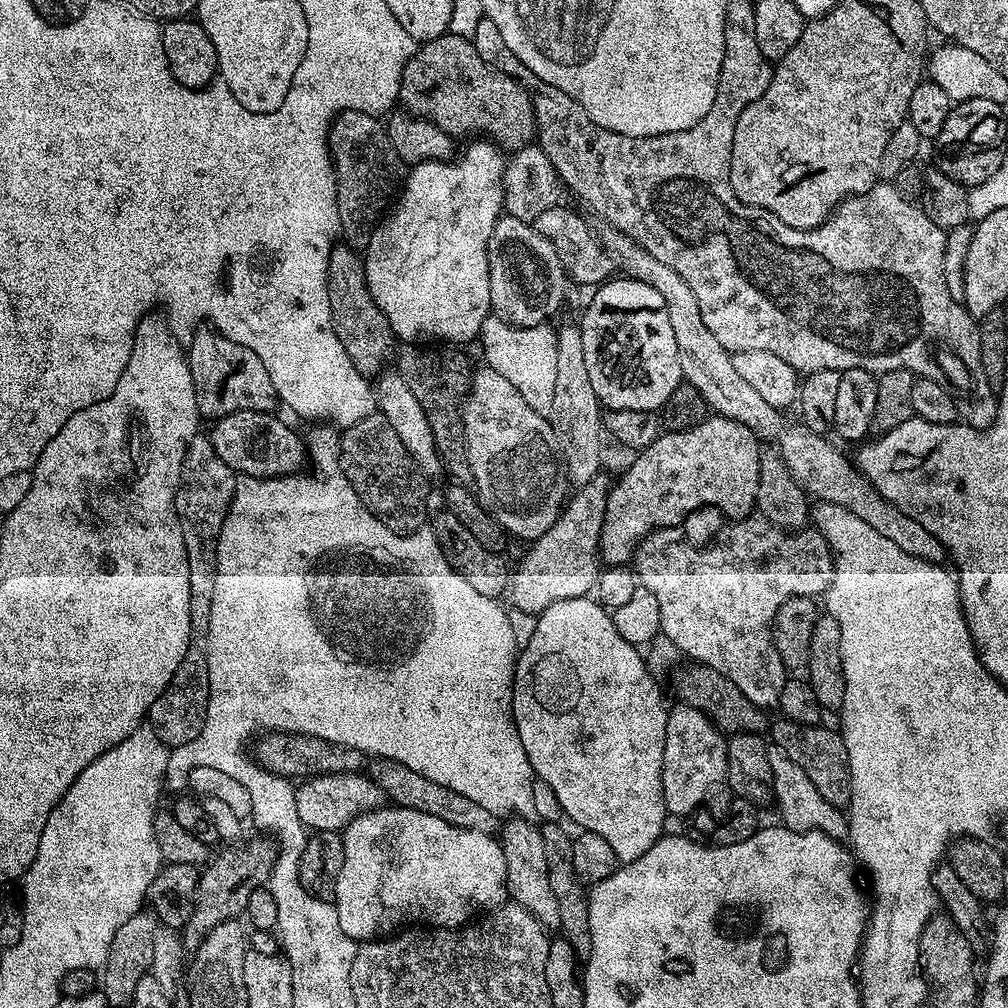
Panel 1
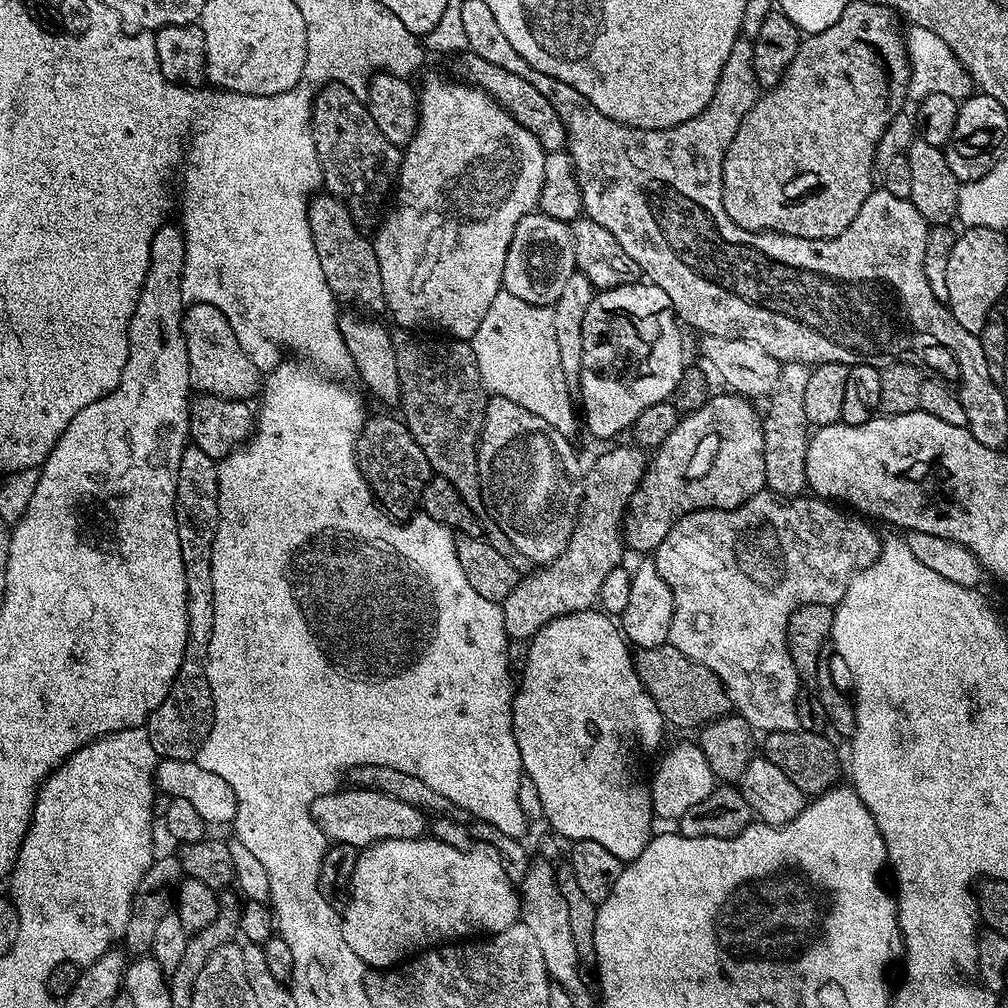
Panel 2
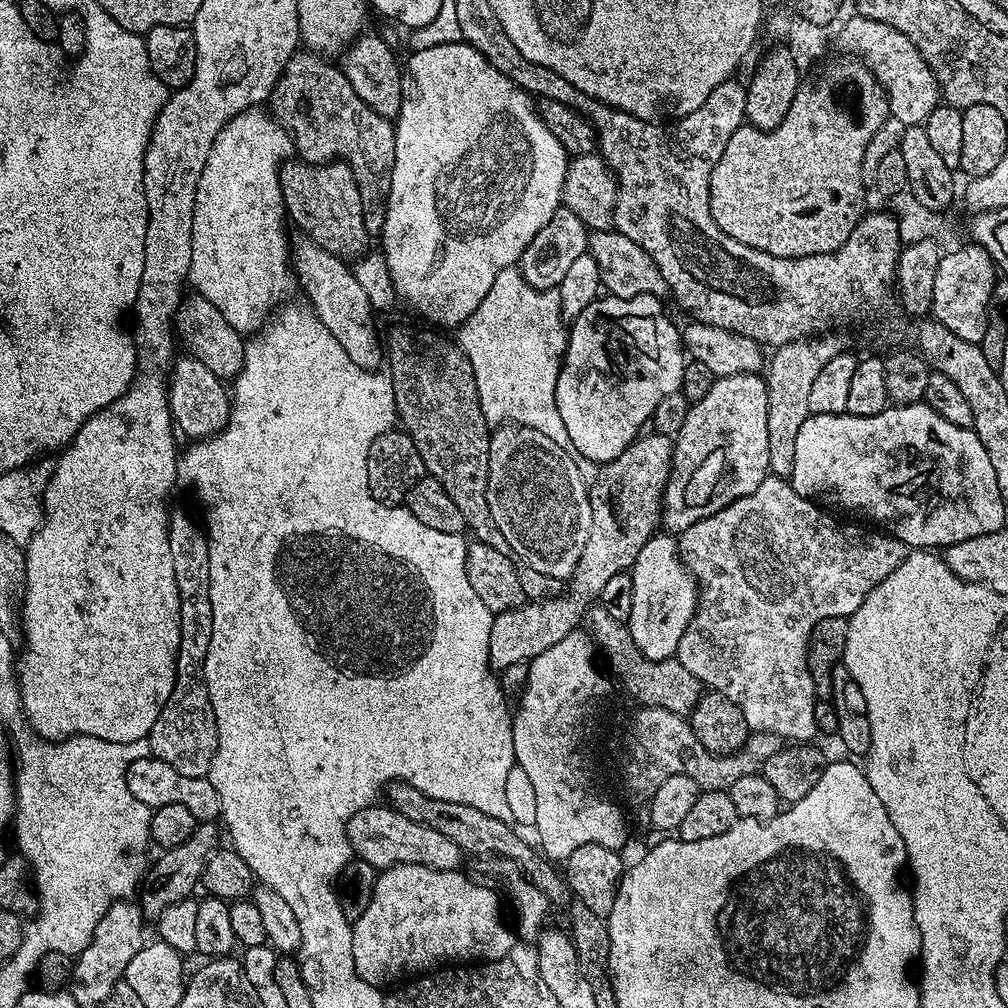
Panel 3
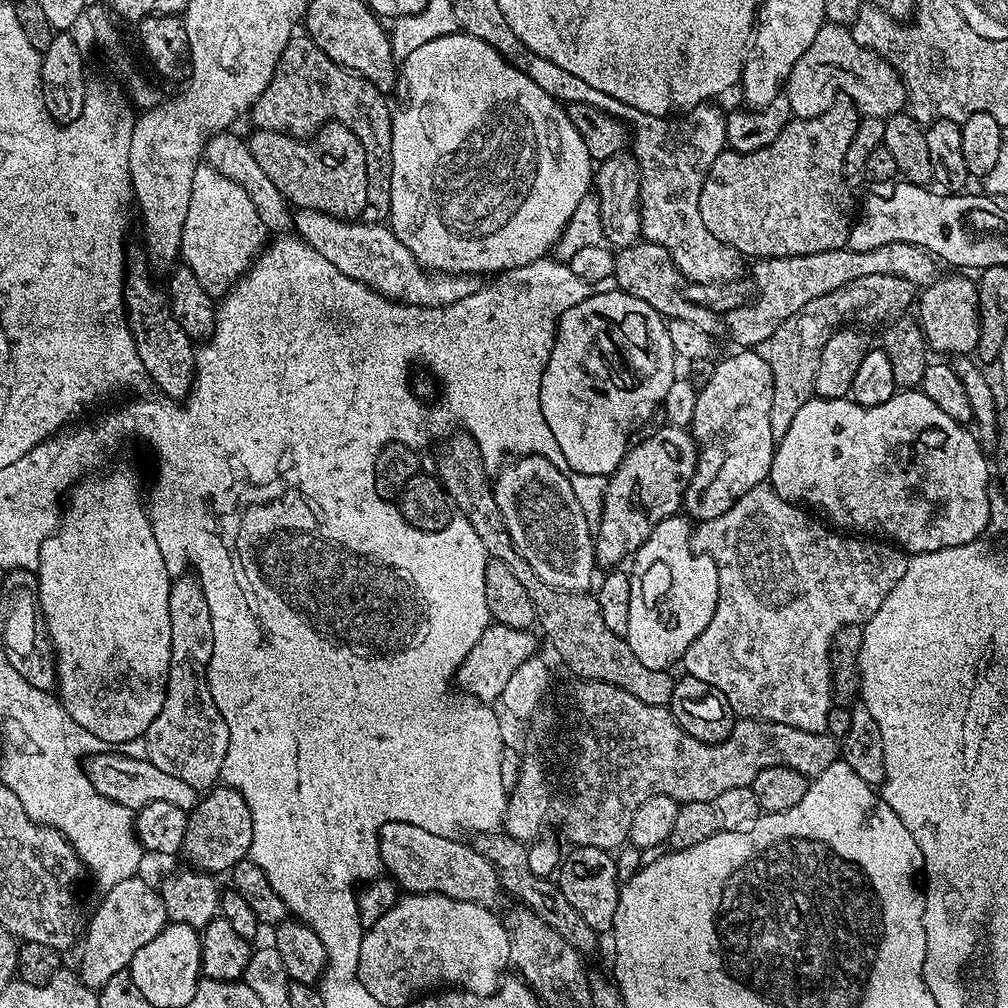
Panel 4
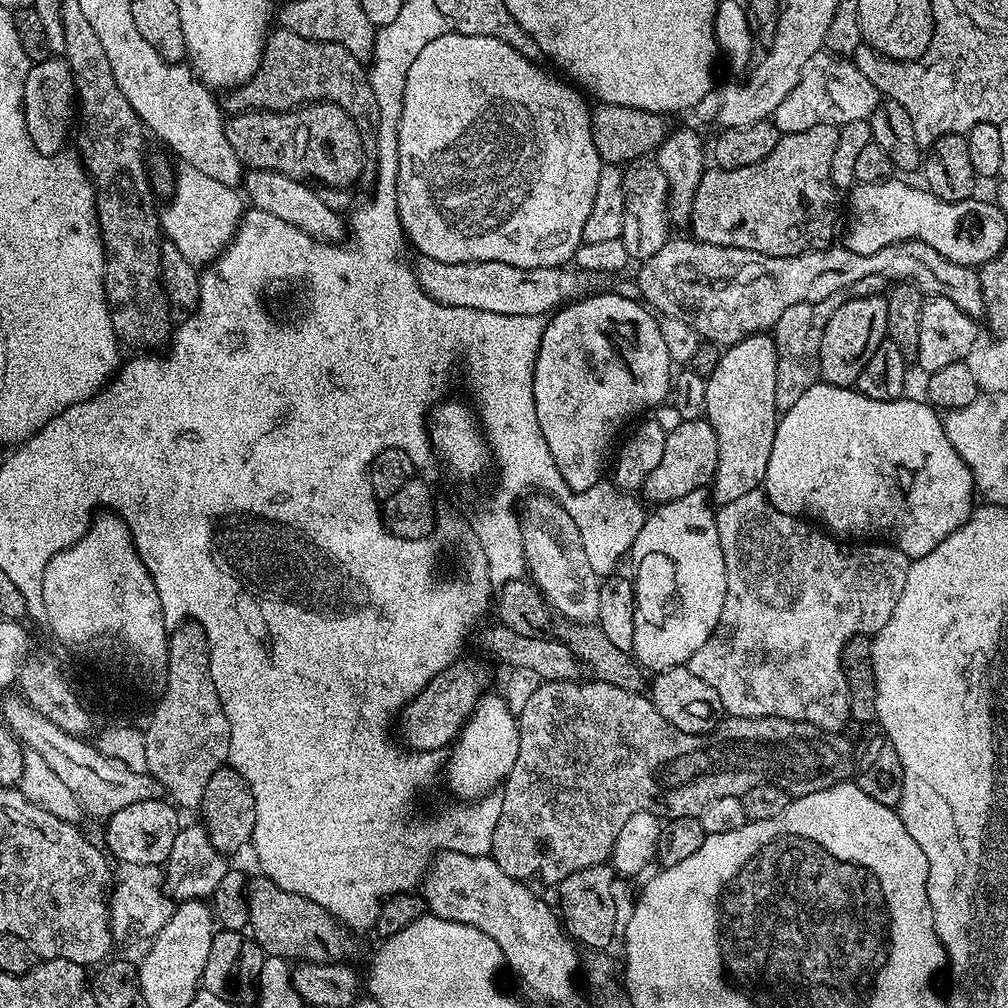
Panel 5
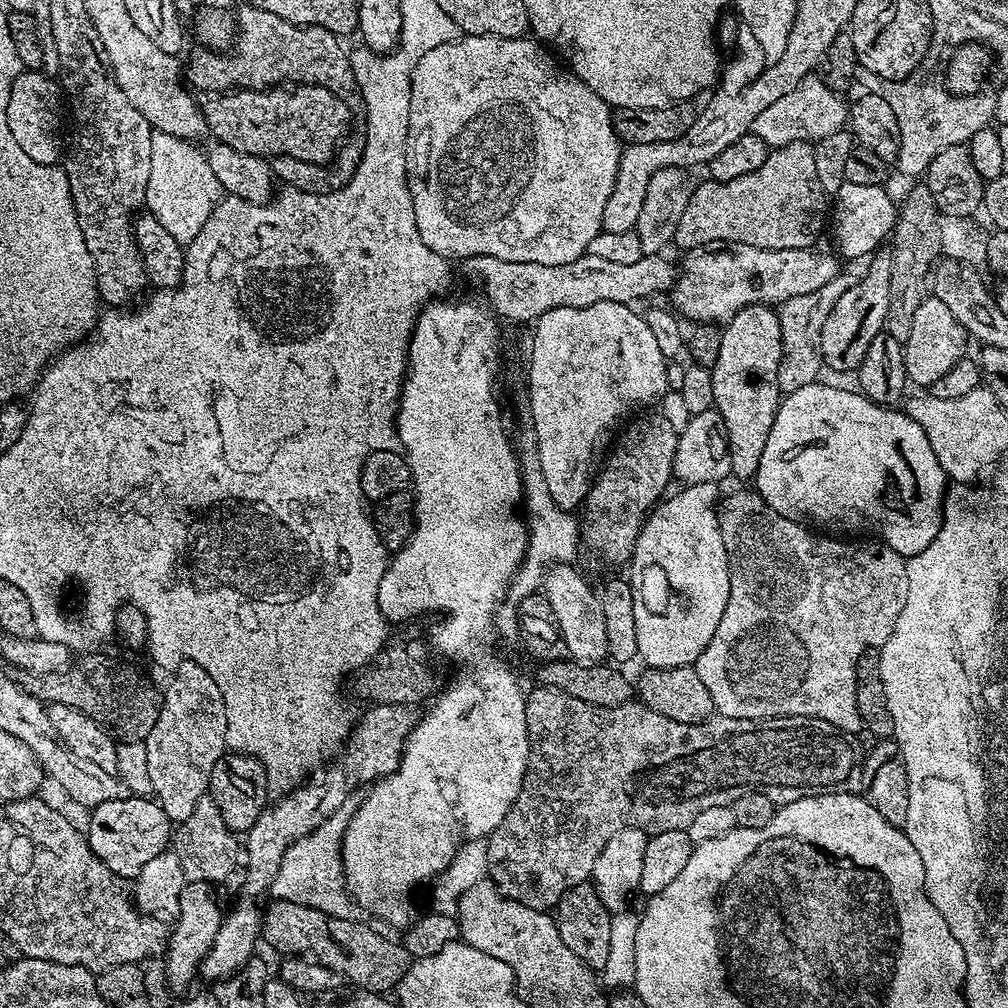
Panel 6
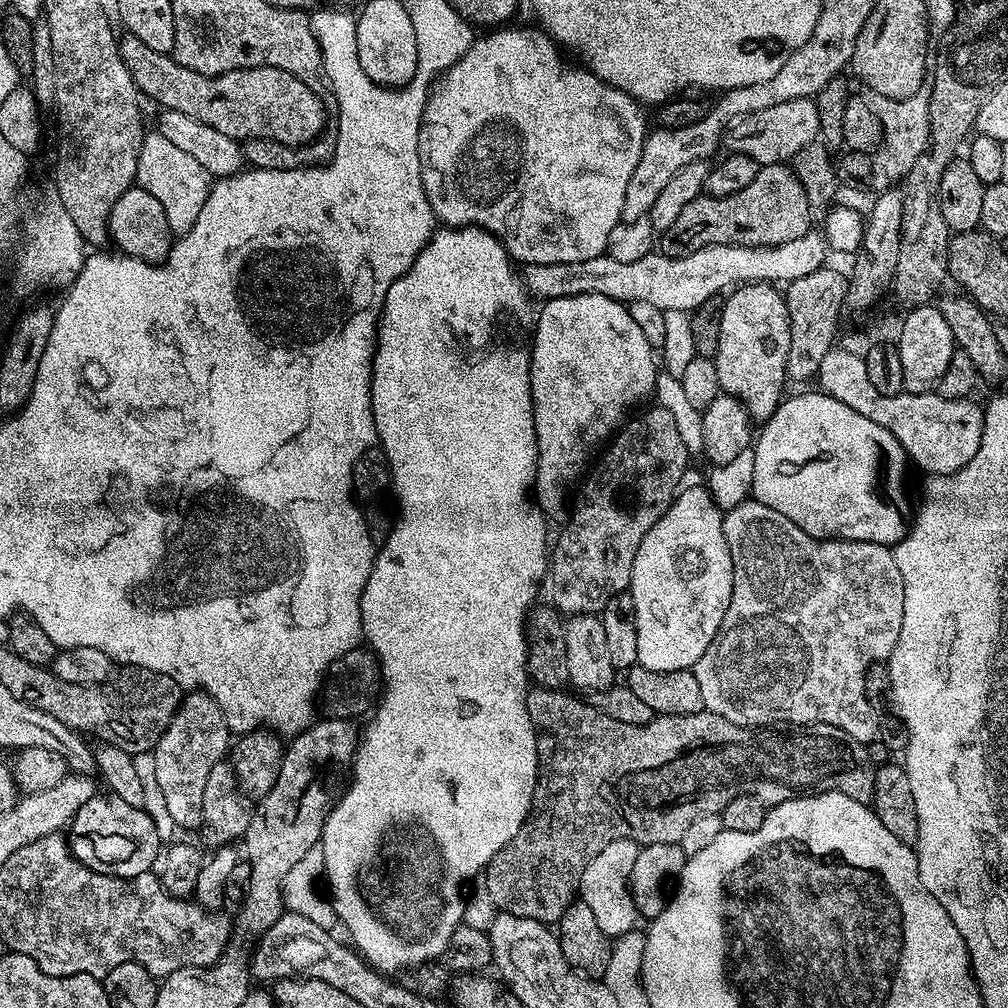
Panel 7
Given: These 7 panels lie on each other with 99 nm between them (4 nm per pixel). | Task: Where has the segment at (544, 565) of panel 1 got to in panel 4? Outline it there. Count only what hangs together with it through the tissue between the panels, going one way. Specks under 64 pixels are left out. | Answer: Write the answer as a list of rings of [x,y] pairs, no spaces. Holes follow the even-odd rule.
[[[663,427],[650,433],[645,440],[637,439],[624,453],[620,465],[607,477],[604,505],[594,528],[597,565],[619,565],[616,563],[624,555],[635,554],[644,545],[658,522],[681,511],[684,490],[696,469],[698,449],[688,428]],[[489,623],[486,630],[482,630],[482,638],[474,642],[470,654],[462,662],[456,672],[455,683],[461,693],[473,696],[475,700],[485,702],[499,701],[506,682],[513,676],[514,670],[525,667],[528,660],[536,652],[535,631],[526,628],[515,628],[505,624]]]

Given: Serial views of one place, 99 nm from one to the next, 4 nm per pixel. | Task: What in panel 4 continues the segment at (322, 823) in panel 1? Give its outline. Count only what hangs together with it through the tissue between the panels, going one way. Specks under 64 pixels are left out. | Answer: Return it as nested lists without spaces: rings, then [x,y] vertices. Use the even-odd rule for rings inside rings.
[[[395,820],[380,827],[380,863],[405,893],[437,892],[455,900],[481,904],[495,909],[496,899],[502,896],[502,881],[489,860],[482,858],[471,844],[451,840],[451,835],[441,835],[420,822]]]

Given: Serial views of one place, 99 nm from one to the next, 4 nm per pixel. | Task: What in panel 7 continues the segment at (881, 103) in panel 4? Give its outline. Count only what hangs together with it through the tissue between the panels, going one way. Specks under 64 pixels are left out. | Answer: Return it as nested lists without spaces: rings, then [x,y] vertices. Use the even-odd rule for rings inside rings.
[[[798,98],[790,102],[778,102],[778,106],[752,112],[749,116],[741,116],[728,125],[722,144],[725,149],[728,147],[729,153],[746,154],[763,166],[791,161],[792,156],[802,150],[802,146],[817,143],[819,136],[819,110],[815,99]]]

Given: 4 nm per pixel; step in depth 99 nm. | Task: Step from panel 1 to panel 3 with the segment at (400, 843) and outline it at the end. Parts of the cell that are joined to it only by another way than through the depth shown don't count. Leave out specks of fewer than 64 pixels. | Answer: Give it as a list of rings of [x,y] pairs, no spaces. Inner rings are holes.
[[[395,864],[377,875],[370,906],[366,906],[366,910],[362,910],[362,914],[352,924],[354,966],[364,981],[377,986],[395,985],[419,977],[445,962],[487,962],[497,960],[511,950],[514,932],[509,921],[508,924],[504,921],[497,889],[475,884],[462,873],[460,870],[443,872],[421,864]]]

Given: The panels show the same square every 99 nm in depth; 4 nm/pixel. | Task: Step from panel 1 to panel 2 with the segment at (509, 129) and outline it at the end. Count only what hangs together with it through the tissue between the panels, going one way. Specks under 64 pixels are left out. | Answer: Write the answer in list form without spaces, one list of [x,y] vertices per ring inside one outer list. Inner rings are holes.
[[[465,51],[459,60],[461,74],[468,76],[464,77],[467,83],[488,93],[518,123],[526,130],[530,130],[530,134],[537,136],[545,153],[565,151],[568,135],[566,126],[562,126],[562,118],[558,118],[558,112],[554,110],[554,106],[550,106],[548,99],[535,86],[530,86],[530,82],[526,82],[526,78],[518,78],[518,74],[510,74],[510,70],[502,70],[498,66],[494,66],[494,62],[486,62],[486,58],[476,56],[470,51]]]

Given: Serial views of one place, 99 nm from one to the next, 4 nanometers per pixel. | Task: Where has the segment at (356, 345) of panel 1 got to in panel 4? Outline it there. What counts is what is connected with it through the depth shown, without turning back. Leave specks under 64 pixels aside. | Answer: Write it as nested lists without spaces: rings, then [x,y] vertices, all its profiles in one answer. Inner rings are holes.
[[[329,123],[320,129],[315,136],[311,138],[301,138],[298,136],[290,136],[286,132],[261,132],[253,131],[253,136],[247,137],[248,149],[250,154],[254,154],[254,162],[258,162],[258,166],[262,166],[266,178],[270,178],[270,182],[274,182],[274,186],[278,186],[278,190],[288,199],[297,209],[313,208],[315,212],[325,212],[331,216],[336,216],[340,220],[349,222],[355,221],[357,218],[363,217],[365,208],[368,207],[366,202],[366,154],[362,150],[362,142],[358,142],[358,138],[354,138],[352,131],[341,124]]]

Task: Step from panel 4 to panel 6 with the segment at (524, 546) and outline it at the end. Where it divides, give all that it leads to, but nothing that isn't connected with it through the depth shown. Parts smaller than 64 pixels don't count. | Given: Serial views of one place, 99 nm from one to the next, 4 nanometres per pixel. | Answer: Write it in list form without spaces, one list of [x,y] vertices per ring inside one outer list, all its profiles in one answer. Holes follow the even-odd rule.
[[[559,563],[545,574],[542,594],[554,610],[554,618],[566,642],[566,653],[580,664],[602,664],[608,660],[606,646],[606,621],[602,618],[602,606],[597,589],[584,581],[584,576],[571,563]]]

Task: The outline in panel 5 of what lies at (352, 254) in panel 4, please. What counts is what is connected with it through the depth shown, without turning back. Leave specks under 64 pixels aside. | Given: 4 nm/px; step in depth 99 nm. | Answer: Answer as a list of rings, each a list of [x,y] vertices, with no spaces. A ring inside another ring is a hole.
[[[254,168],[245,171],[244,178],[242,181],[242,192],[245,197],[248,196],[252,199],[250,202],[252,208],[257,208],[262,210],[266,214],[274,214],[274,218],[282,218],[282,222],[290,222],[290,226],[298,226],[300,230],[306,234],[310,234],[316,240],[322,240],[325,242],[336,242],[341,238],[340,235],[345,235],[346,232],[346,220],[339,216],[318,193],[315,192],[317,189],[315,187],[309,186],[305,181],[295,180],[290,178],[286,174],[281,172],[275,172],[269,168]],[[420,256],[414,264],[418,286],[442,306],[466,306],[490,310],[496,314],[534,314],[547,317],[565,302],[571,302],[585,291],[589,277],[579,270],[558,268],[523,268],[506,262],[438,262]]]

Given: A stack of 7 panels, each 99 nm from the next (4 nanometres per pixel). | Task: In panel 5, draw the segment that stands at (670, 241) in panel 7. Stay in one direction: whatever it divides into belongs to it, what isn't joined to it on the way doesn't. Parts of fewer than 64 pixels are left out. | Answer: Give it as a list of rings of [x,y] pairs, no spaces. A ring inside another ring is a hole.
[[[834,124],[810,126],[810,130],[805,132],[781,135],[778,146],[774,146],[774,150],[770,150],[770,154],[754,166],[709,167],[694,194],[691,235],[704,244],[758,250],[758,254],[771,256],[797,256],[833,247],[836,223],[840,220],[841,193],[832,184],[830,162],[834,159],[834,146],[838,146],[839,133],[839,127]]]

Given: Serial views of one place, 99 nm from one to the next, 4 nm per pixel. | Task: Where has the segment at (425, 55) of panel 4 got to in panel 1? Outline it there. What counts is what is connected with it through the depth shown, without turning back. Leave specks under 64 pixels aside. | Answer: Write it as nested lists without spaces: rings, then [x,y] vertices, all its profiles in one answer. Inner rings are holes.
[[[480,138],[475,141],[464,153],[457,155],[453,160],[423,160],[421,164],[415,165],[407,173],[406,179],[403,181],[402,197],[404,201],[391,209],[387,218],[381,219],[376,225],[374,234],[370,238],[368,247],[363,249],[364,257],[364,273],[366,274],[366,286],[370,290],[370,294],[374,298],[374,302],[378,306],[378,310],[382,310],[382,314],[388,316],[388,321],[392,327],[393,333],[401,341],[404,342],[447,342],[452,346],[466,346],[479,337],[482,326],[489,318],[492,312],[492,303],[490,302],[490,270],[488,269],[488,243],[492,237],[492,231],[497,220],[500,219],[504,212],[504,185],[502,176],[506,163],[506,156],[503,151],[493,141],[487,138]]]

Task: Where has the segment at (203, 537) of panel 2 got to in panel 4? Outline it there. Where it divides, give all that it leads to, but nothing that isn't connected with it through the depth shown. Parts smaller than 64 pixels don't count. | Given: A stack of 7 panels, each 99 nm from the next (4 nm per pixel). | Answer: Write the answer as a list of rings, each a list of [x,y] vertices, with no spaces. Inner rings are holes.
[[[173,579],[170,590],[170,670],[162,710],[143,736],[147,759],[158,770],[182,778],[197,790],[208,790],[220,780],[222,762],[230,734],[208,685],[208,663],[212,653],[212,619],[199,579]]]

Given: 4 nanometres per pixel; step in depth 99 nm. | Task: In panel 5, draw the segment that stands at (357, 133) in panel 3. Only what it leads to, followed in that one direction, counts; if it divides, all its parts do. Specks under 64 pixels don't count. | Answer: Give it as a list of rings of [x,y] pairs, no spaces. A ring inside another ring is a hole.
[[[276,30],[264,42],[260,69],[251,80],[225,91],[218,103],[225,113],[235,114],[252,109],[261,112],[289,112],[309,102],[327,102],[342,106],[358,122],[363,116],[376,115],[374,90],[370,90],[368,73],[361,57],[341,44],[307,40],[287,30]]]

